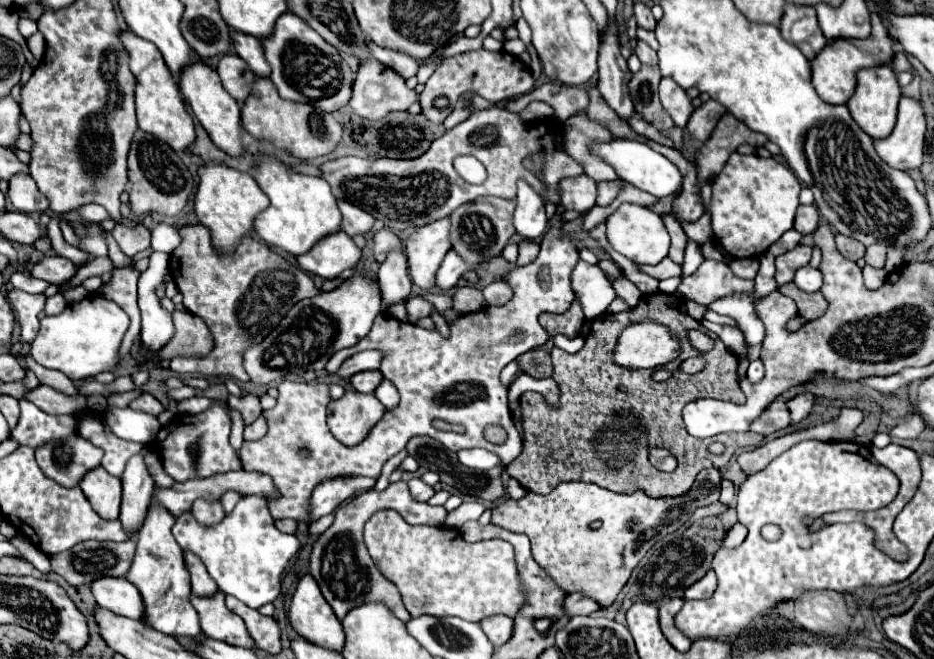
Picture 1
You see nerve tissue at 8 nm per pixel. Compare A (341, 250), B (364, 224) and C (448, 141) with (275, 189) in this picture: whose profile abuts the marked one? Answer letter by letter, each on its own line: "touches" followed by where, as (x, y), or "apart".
A: touches (317, 244)
B: touches (341, 215)
C: touches (330, 187)

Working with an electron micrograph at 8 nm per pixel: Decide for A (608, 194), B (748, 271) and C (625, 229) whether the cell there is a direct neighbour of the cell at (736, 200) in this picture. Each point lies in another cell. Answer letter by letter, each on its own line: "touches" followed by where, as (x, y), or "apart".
A: apart
B: touches (745, 257)
C: apart

